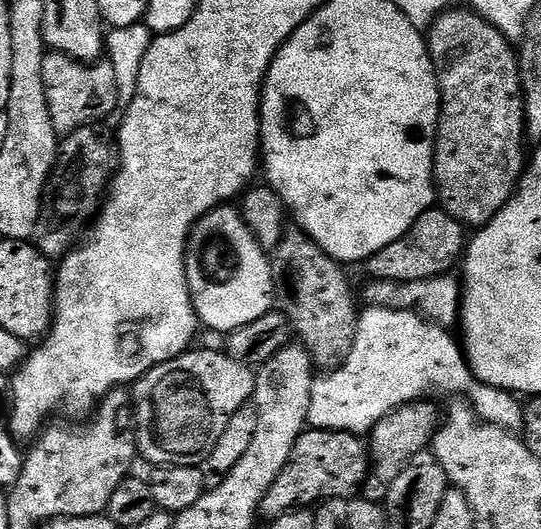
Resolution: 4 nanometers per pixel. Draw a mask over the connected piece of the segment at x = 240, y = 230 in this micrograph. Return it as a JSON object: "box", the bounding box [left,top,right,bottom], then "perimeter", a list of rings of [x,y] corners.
{"box":[184,206,277,334],"perimeter":[[[221,206],[197,220],[192,233],[188,235],[184,265],[188,271],[188,289],[192,295],[196,319],[205,329],[225,334],[233,332],[238,330],[238,326],[246,326],[249,322],[262,318],[262,314],[273,311],[277,303],[276,276],[272,272],[272,260],[254,238],[250,226],[246,226],[246,222],[240,217],[239,207]]]}

